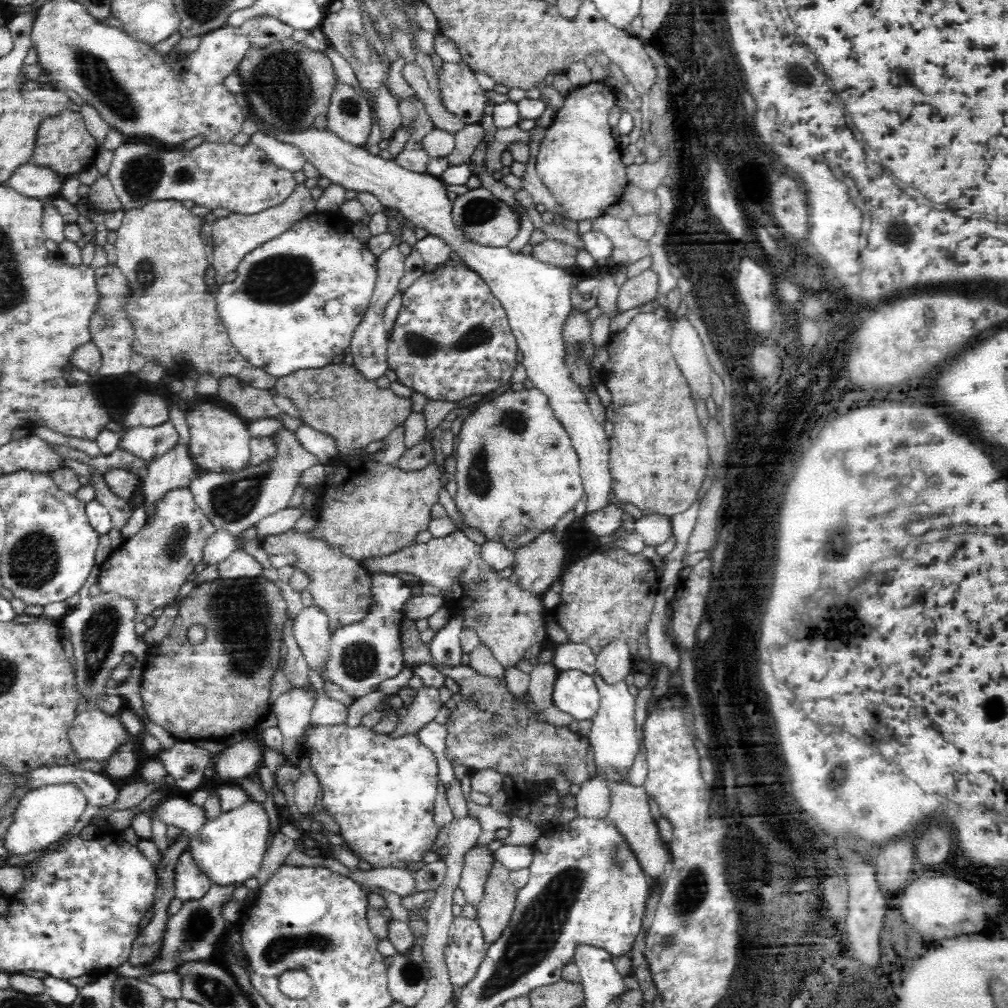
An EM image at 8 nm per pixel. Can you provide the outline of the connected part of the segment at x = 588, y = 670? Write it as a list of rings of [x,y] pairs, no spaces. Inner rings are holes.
[[[566,643],[560,644],[558,650],[554,651],[552,664],[559,671],[578,669],[586,674],[594,674],[595,660],[594,652],[584,644]]]

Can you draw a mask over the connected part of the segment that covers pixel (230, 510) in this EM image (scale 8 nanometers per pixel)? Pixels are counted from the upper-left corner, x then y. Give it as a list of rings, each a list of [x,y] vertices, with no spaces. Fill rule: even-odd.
[[[288,429],[276,432],[272,439],[276,443],[274,458],[231,474],[200,471],[190,483],[196,504],[203,511],[203,516],[210,519],[215,530],[227,530],[236,537],[247,528],[254,527],[260,518],[285,509],[301,472],[314,464],[320,464],[318,458],[312,456]]]

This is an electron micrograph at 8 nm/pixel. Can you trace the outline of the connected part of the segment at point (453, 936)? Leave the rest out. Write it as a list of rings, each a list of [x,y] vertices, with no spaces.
[[[460,915],[453,917],[444,956],[455,991],[472,980],[484,960],[487,948],[476,918],[464,918]]]

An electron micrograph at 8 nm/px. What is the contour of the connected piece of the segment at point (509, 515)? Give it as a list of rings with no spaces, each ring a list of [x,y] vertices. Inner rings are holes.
[[[537,388],[510,389],[491,401],[479,404],[465,418],[454,447],[457,492],[453,501],[464,516],[464,526],[480,530],[486,541],[503,543],[511,551],[530,544],[540,534],[552,529],[583,496],[579,456],[569,434],[556,418],[547,395]]]

